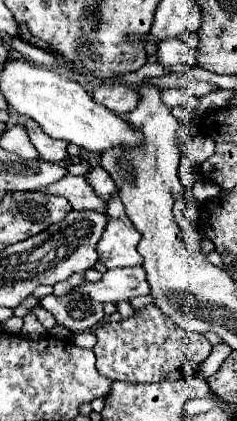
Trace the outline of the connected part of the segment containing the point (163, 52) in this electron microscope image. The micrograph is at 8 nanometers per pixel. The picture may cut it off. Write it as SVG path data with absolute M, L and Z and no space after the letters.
M169 38L165 42L159 42L157 44L157 62L165 68L171 68L171 66L177 66L177 64L187 64L187 66L193 66L195 64L195 58L197 58L197 52L187 48L187 44L179 38Z

